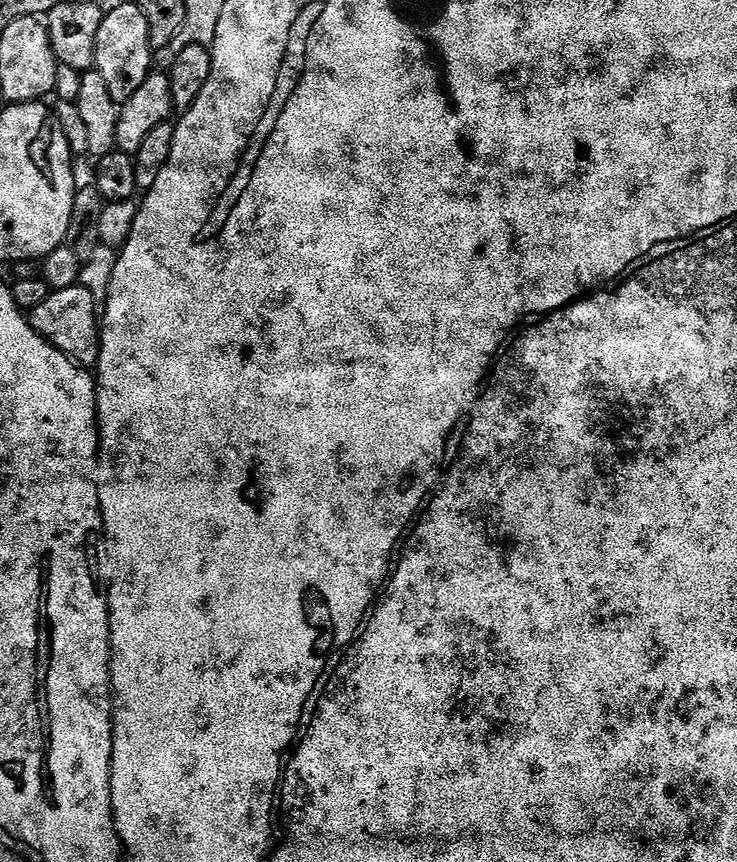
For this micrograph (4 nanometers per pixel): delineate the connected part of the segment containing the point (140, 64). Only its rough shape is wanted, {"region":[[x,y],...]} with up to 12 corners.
{"region":[[109,7],[94,71],[117,105],[154,68],[146,14]]}

